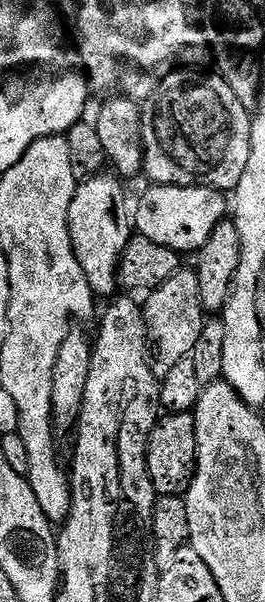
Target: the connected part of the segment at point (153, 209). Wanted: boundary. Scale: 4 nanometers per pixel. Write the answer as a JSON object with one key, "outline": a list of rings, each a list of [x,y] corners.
{"outline":[[[160,187],[149,188],[151,191],[138,203],[138,212],[132,215],[132,223],[137,234],[148,237],[148,241],[156,241],[156,245],[164,245],[179,253],[197,253],[212,237],[212,229],[227,218],[228,199],[223,192],[211,187]]]}

